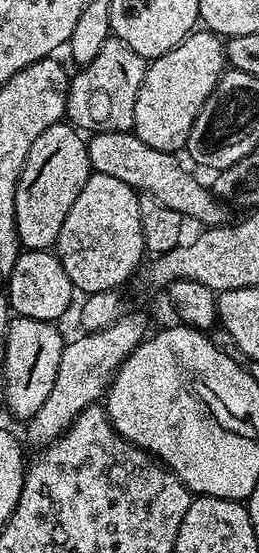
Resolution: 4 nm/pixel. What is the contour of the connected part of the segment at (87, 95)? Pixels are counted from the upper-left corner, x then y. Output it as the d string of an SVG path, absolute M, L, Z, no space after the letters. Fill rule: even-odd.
M109 36L107 43L103 43L103 51L99 51L91 63L80 66L77 74L72 74L65 108L68 120L89 135L130 132L135 119L135 99L139 95L139 83L143 83L146 64L146 58L131 51L127 43Z

